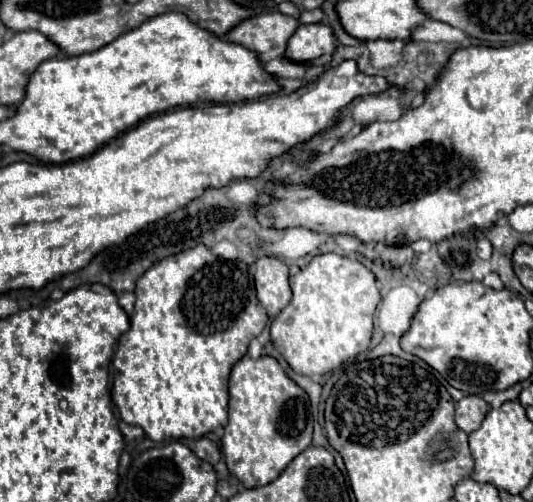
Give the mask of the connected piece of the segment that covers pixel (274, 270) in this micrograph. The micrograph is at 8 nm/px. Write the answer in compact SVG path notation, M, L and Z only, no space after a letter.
M262 256L256 262L254 286L258 300L270 318L278 316L292 300L292 290L288 284L288 266L274 256Z

